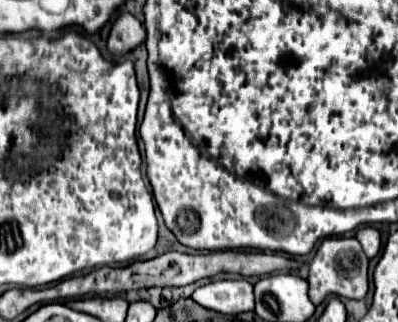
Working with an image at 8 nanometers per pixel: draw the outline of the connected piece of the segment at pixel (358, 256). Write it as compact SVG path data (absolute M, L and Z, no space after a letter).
M332 237L324 239L310 263L310 299L314 305L320 305L328 297L346 297L346 299L364 299L368 293L368 257L362 251L362 245L356 239Z

